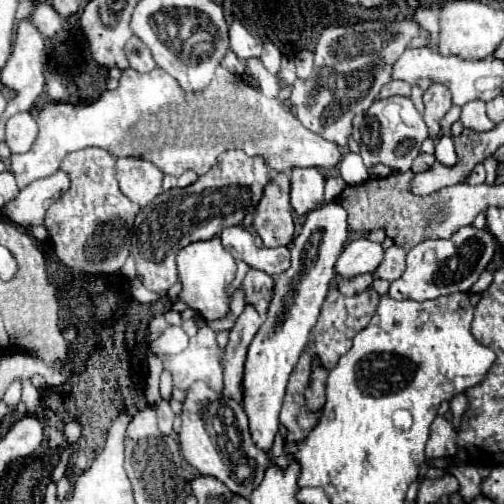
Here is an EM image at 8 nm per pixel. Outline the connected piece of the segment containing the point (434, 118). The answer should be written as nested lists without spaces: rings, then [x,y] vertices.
[[[434,83],[426,89],[424,93],[424,121],[428,125],[428,131],[430,131],[430,139],[438,139],[440,135],[440,123],[442,123],[442,117],[448,113],[448,109],[452,107],[452,101],[450,101],[450,93],[448,93],[448,87],[446,85],[440,85],[440,83]]]

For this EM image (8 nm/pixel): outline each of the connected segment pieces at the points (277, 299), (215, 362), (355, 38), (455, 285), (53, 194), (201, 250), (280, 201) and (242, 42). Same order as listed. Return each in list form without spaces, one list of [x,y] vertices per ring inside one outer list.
[[[326,201],[306,215],[302,231],[294,239],[292,265],[276,279],[268,317],[250,343],[244,369],[244,409],[250,419],[252,439],[264,451],[270,451],[274,437],[278,435],[278,413],[288,377],[294,371],[304,347],[308,345],[310,331],[318,321],[322,303],[334,277],[334,265],[348,243],[348,233],[348,213],[338,201]]]
[[[202,327],[190,345],[178,355],[164,355],[164,369],[172,373],[174,387],[188,391],[194,381],[204,381],[210,389],[222,391],[222,367],[216,333],[210,327]]]
[[[412,19],[362,21],[348,27],[324,29],[314,51],[314,69],[310,79],[296,81],[292,87],[290,99],[294,103],[296,117],[310,131],[338,147],[346,147],[348,135],[352,133],[352,119],[376,101],[382,85],[390,81],[394,61],[418,35],[420,27]]]
[[[460,227],[450,239],[428,239],[410,249],[406,257],[406,271],[400,279],[392,281],[388,293],[394,299],[412,299],[422,303],[456,291],[470,291],[470,287],[478,281],[480,273],[500,251],[500,241],[486,227]]]
[[[60,169],[50,177],[38,179],[22,189],[20,195],[2,209],[2,215],[6,215],[16,225],[42,223],[46,209],[56,203],[64,191],[68,191],[68,185],[68,175]]]
[[[212,237],[208,241],[194,241],[192,245],[186,245],[178,257],[178,273],[182,283],[180,299],[188,303],[188,307],[200,311],[206,319],[222,319],[228,313],[226,303],[226,285],[234,279],[236,273],[236,261],[234,257],[220,245],[220,237]]]
[[[278,173],[264,189],[264,197],[260,199],[254,211],[254,231],[262,237],[264,247],[280,247],[288,245],[294,239],[294,219],[290,207],[290,175]]]
[[[224,11],[226,21],[230,25],[230,47],[238,55],[240,61],[248,61],[250,57],[262,55],[262,41],[258,41],[240,21],[238,15]]]

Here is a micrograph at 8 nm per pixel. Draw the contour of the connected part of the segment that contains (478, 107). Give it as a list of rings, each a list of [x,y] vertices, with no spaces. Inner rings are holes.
[[[470,101],[470,103],[466,103],[462,107],[460,121],[464,123],[466,129],[478,131],[478,133],[484,133],[484,131],[492,131],[494,129],[494,123],[488,119],[486,107],[484,107],[482,101]]]

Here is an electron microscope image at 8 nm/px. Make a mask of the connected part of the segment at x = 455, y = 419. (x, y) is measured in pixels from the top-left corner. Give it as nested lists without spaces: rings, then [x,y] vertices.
[[[465,394],[456,395],[452,401],[450,401],[450,409],[452,411],[452,423],[456,430],[460,428],[461,419],[468,408],[468,399]]]

